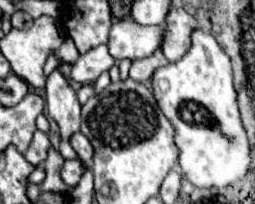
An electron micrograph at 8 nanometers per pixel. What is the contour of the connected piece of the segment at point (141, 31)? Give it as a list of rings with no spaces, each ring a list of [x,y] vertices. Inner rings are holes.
[[[127,17],[113,23],[107,47],[113,59],[135,61],[149,57],[155,49],[159,49],[161,39],[163,39],[163,25],[145,27]]]

